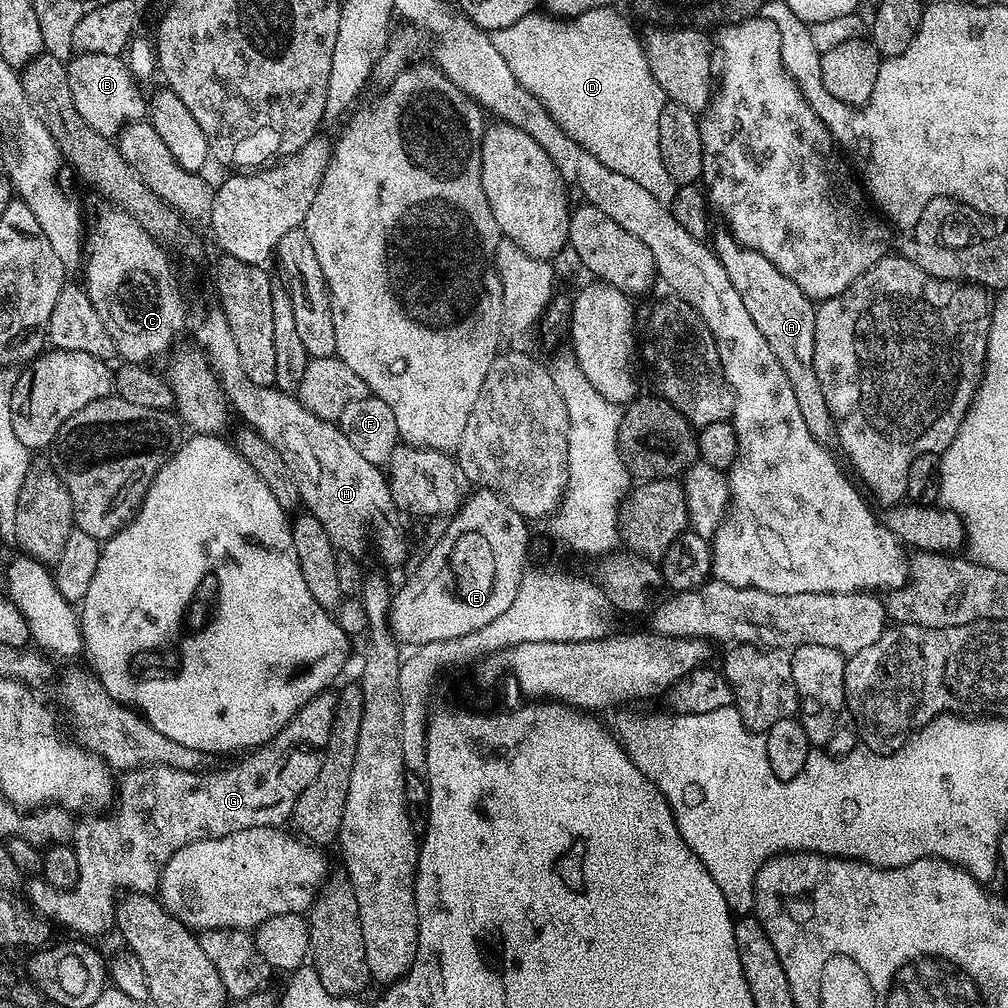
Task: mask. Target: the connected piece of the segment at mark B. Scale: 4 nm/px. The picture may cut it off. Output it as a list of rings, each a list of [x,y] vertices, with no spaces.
[[[80,54],[67,61],[67,65],[74,106],[78,106],[78,114],[82,114],[82,118],[86,118],[98,134],[116,138],[127,124],[139,124],[145,119],[150,108],[149,101],[144,101],[141,85],[120,56]]]

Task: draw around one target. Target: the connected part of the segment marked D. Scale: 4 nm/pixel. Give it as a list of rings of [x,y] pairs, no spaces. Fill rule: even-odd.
[[[609,6],[586,10],[582,14],[571,18],[553,18],[548,14],[543,14],[544,16],[540,16],[541,14],[529,14],[523,16],[518,22],[514,22],[514,26],[491,33],[491,38],[498,50],[498,54],[502,54],[502,58],[506,58],[506,62],[510,66],[510,70],[517,82],[527,92],[540,99],[540,103],[555,118],[560,129],[567,136],[573,136],[583,148],[590,150],[590,154],[594,154],[594,158],[598,158],[598,162],[610,166],[610,170],[614,170],[618,174],[626,174],[626,178],[634,178],[634,182],[638,182],[638,186],[650,190],[650,194],[654,194],[654,198],[658,198],[658,202],[671,205],[678,185],[670,178],[670,174],[666,170],[666,162],[662,160],[662,150],[658,148],[658,114],[662,114],[662,106],[666,102],[666,97],[664,91],[658,86],[654,74],[648,69],[648,60],[644,56],[644,48],[641,41],[637,37],[636,40],[632,37],[631,26],[615,12],[614,8]]]

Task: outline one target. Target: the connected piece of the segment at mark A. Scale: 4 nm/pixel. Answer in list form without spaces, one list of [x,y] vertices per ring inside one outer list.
[[[721,230],[717,234],[714,251],[726,274],[730,274],[730,282],[734,282],[734,290],[738,290],[750,318],[754,318],[754,326],[758,326],[766,342],[770,342],[770,350],[774,350],[774,358],[778,358],[786,374],[786,382],[790,382],[790,390],[794,390],[794,398],[798,401],[798,410],[802,410],[802,418],[806,418],[806,426],[816,440],[831,441],[836,423],[826,406],[822,382],[818,382],[818,374],[814,370],[814,302],[794,281],[782,274],[782,270],[778,270],[778,266],[770,262],[770,258],[766,258],[758,250],[739,244],[731,232]]]

